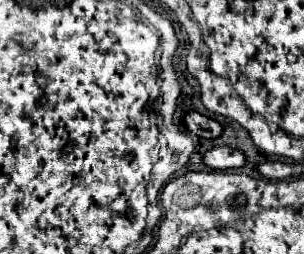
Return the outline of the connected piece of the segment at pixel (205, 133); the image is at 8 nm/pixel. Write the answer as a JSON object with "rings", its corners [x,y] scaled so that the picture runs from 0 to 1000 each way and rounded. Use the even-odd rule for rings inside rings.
{"rings":[[[628,433],[615,441],[609,472],[602,472],[609,504],[641,528],[641,535],[661,535],[661,543],[714,543],[727,528],[727,488],[707,480],[701,465],[681,465],[681,457],[661,457],[655,441]]]}

